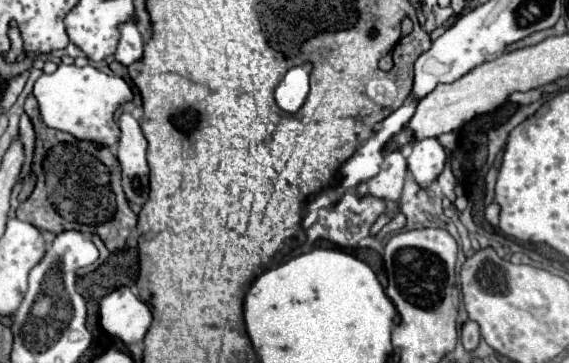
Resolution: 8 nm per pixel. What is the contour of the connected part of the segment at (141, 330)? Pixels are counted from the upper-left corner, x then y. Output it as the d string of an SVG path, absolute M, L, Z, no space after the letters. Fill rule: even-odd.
M121 287L99 303L99 323L111 335L119 337L123 345L143 341L153 317L149 307L139 301L129 287Z

